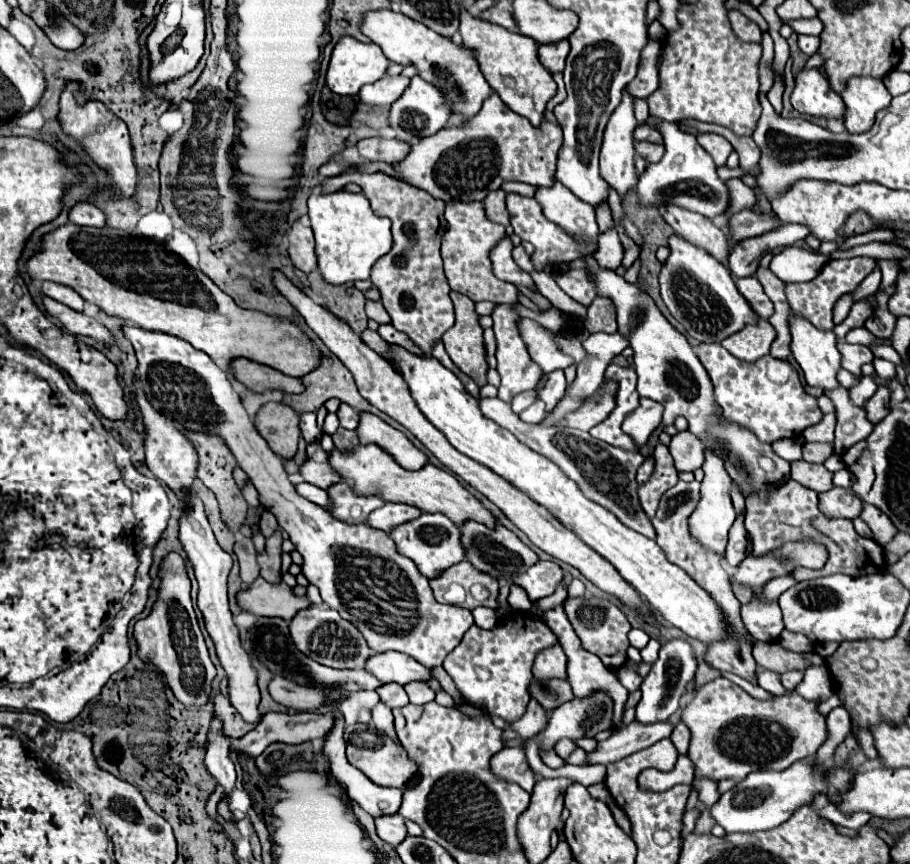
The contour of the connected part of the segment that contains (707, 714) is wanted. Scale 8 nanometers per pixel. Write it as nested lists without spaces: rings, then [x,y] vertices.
[[[716,678],[698,688],[694,702],[682,710],[682,722],[692,734],[688,758],[694,764],[694,776],[710,780],[742,780],[756,770],[784,770],[792,762],[812,756],[826,740],[826,718],[816,712],[816,702],[808,702],[798,694],[776,696],[776,700],[756,700],[726,678]]]

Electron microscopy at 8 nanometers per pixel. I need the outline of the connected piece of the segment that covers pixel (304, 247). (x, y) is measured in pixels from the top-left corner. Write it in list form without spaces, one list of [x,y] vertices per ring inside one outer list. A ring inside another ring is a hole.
[[[298,218],[290,230],[286,232],[286,238],[290,242],[288,246],[288,254],[294,262],[296,268],[300,268],[302,272],[312,272],[316,270],[316,254],[314,254],[314,236],[312,236],[312,228],[304,226],[302,220]]]

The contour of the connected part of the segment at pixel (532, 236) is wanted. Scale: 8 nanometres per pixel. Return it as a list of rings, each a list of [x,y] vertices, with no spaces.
[[[508,192],[506,194],[506,206],[508,206],[508,212],[510,212],[510,222],[512,222],[514,234],[518,234],[522,240],[526,240],[534,246],[534,254],[530,256],[530,260],[532,260],[532,266],[536,270],[544,270],[546,266],[560,264],[560,262],[572,262],[580,256],[578,244],[562,228],[558,228],[554,222],[550,222],[542,214],[542,208],[534,198],[522,196],[522,194],[516,194],[516,192]]]

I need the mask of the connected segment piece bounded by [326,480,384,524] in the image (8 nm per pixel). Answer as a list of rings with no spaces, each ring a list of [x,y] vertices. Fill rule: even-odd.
[[[336,482],[336,486],[330,486],[328,490],[330,508],[328,512],[346,524],[360,524],[368,518],[368,514],[380,506],[384,506],[382,498],[376,496],[356,496],[348,482]]]

